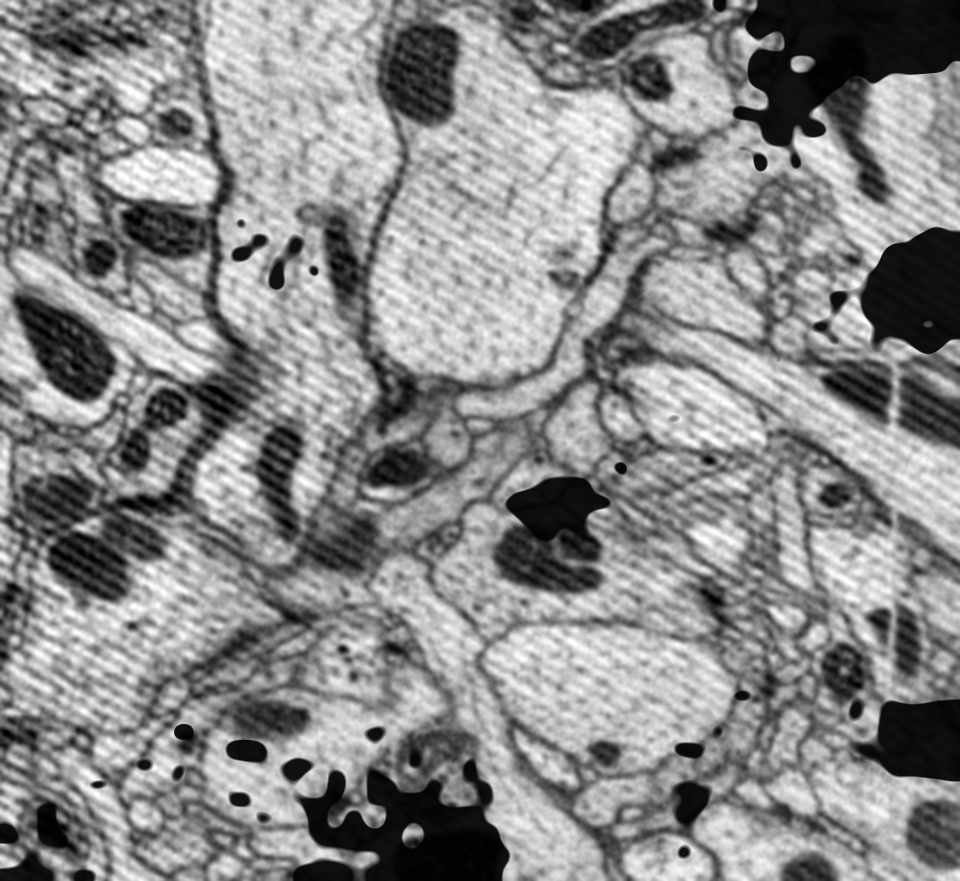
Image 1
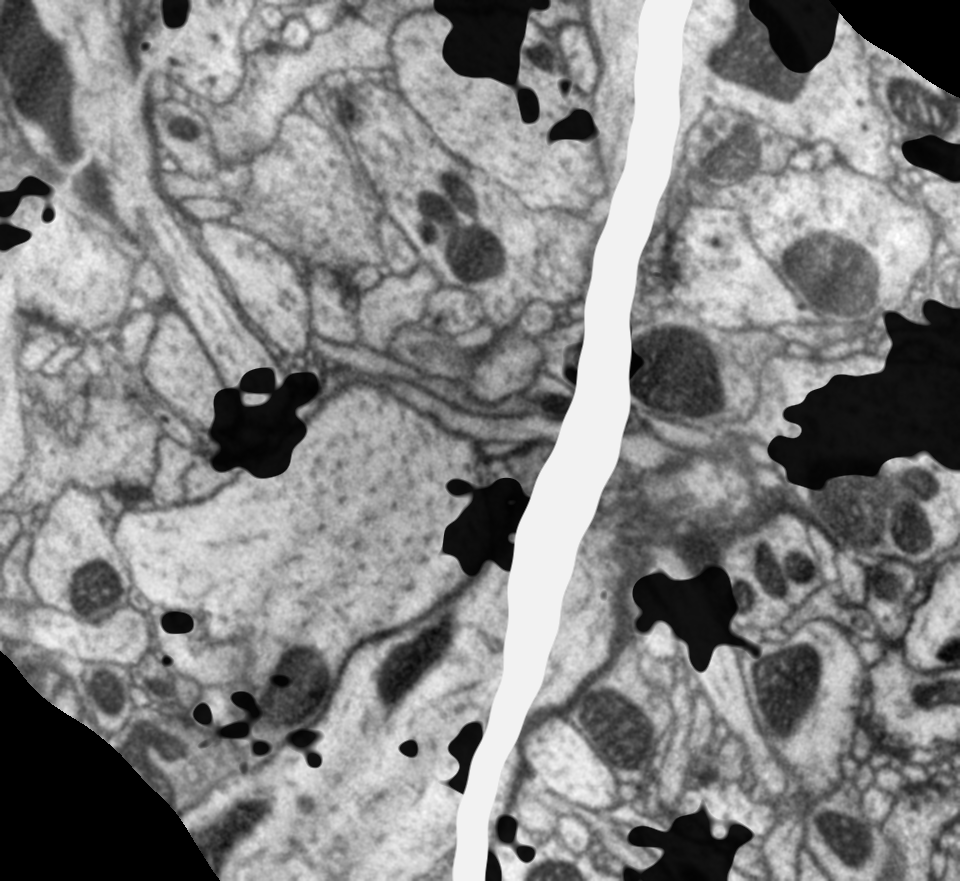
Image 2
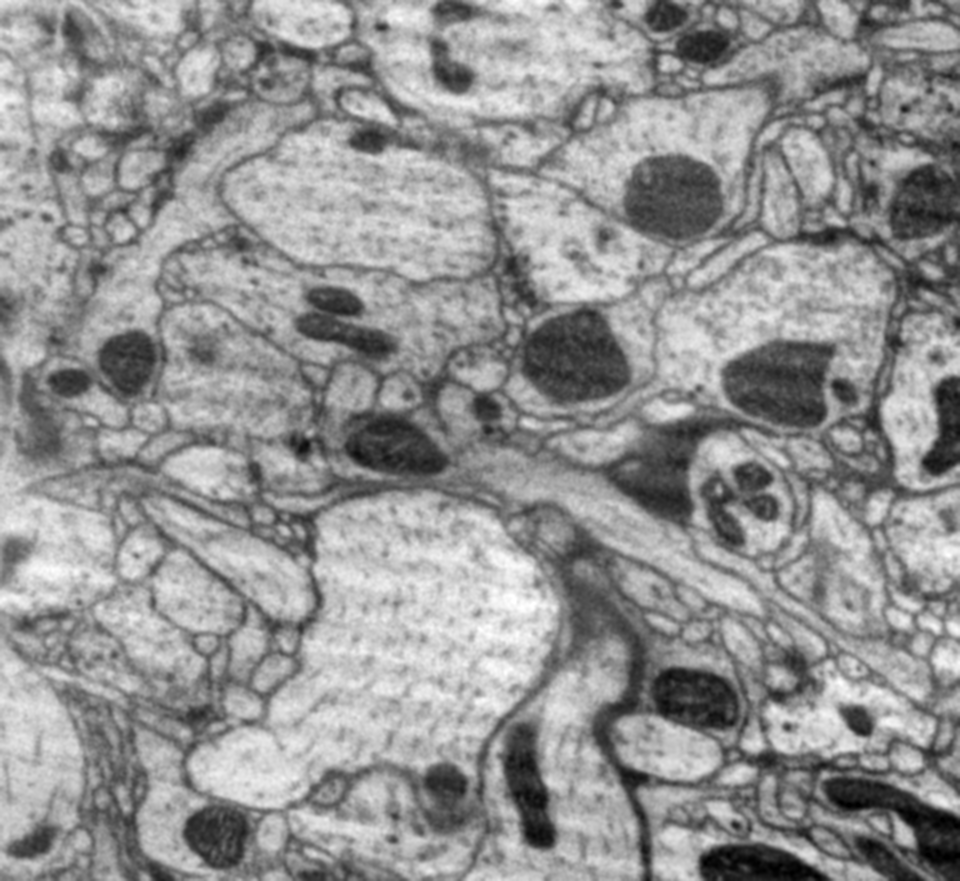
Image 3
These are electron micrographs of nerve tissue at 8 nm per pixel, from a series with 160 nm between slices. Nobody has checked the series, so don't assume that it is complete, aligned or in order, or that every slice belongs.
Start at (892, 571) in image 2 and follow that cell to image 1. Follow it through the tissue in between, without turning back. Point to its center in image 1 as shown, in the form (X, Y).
(50, 493)

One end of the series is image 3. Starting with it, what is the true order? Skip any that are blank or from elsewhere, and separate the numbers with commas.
3, 2, 1

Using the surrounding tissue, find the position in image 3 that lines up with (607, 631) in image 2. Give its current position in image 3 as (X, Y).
(640, 625)

